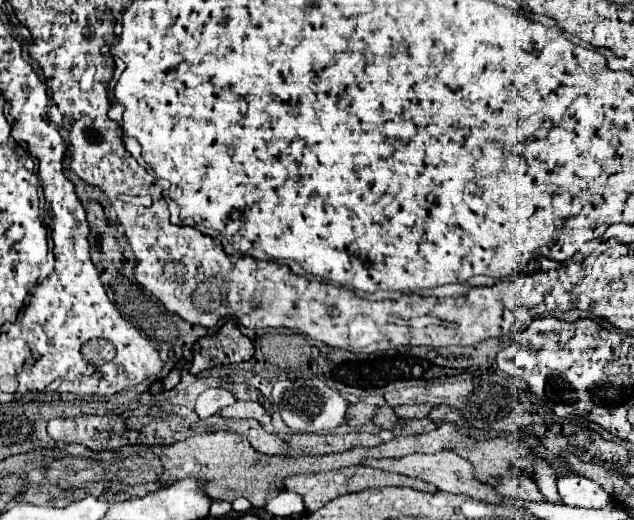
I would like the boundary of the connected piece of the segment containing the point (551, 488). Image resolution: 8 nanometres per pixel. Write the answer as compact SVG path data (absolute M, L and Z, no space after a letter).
M539 465L539 469L535 469L535 479L539 479L537 487L545 495L547 501L551 501L551 503L559 503L561 501L561 497L557 493L557 479L555 479L555 473L551 471L551 467Z

